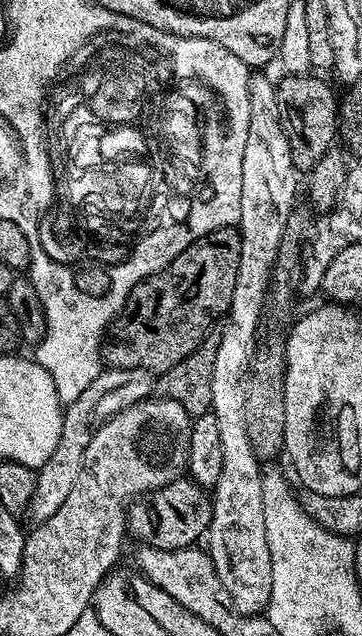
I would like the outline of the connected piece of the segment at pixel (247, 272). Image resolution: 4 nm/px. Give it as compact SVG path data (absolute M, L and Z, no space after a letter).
M261 73L257 75L249 83L249 89L247 89L248 99L251 101L251 121L247 125L247 149L243 149L243 177L239 184L239 198L241 197L241 223L239 222L239 230L241 232L241 252L239 253L239 269L237 270L237 276L235 277L235 293L231 293L231 305L227 314L224 316L223 324L220 328L221 340L219 341L219 349L215 352L215 361L213 362L213 368L211 369L211 401L209 407L211 413L215 417L215 421L219 421L219 445L223 445L223 473L219 475L219 481L216 487L212 488L211 498L213 504L213 517L211 525L207 532L207 550L209 556L212 558L212 564L215 565L216 575L219 577L220 583L225 589L227 589L228 596L233 600L236 609L244 615L257 615L262 614L269 606L271 595L271 553L267 546L267 529L266 518L263 517L263 481L261 480L263 474L262 464L259 462L258 456L253 453L253 446L251 441L247 437L247 417L243 417L243 393L241 392L241 381L245 377L246 371L249 369L249 363L253 359L253 354L257 351L257 344L259 342L259 328L263 323L263 312L267 307L267 296L270 294L270 284L273 277L273 266L277 264L277 250L279 249L279 241L283 237L283 229L287 225L287 217L295 209L293 203L297 199L297 178L299 178L299 172L293 158L291 157L291 145L287 141L285 136L285 130L281 124L281 118L279 117L278 105L277 105L277 92L272 82L268 83L267 80L261 76Z

